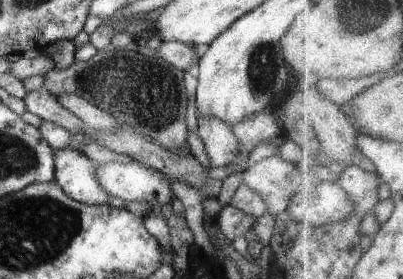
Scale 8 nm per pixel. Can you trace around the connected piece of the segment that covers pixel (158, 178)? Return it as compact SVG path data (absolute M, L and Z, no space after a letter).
M136 160L127 164L99 163L96 177L110 195L127 202L148 201L154 209L164 209L175 199L170 177Z

